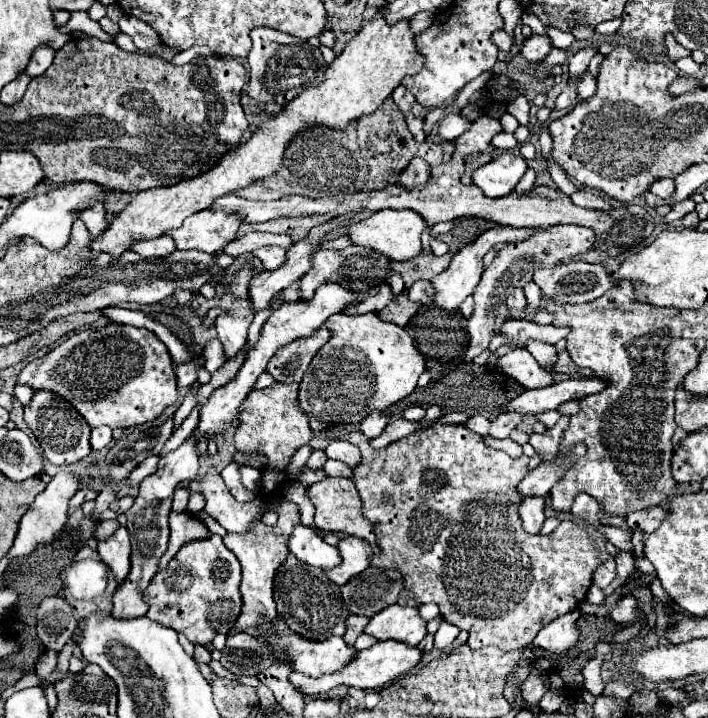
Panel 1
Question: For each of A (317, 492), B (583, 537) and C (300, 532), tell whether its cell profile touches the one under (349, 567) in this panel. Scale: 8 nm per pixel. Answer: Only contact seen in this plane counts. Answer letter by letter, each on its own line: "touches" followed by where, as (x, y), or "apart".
A: touches (360, 538)
B: touches (369, 560)
C: touches (339, 560)

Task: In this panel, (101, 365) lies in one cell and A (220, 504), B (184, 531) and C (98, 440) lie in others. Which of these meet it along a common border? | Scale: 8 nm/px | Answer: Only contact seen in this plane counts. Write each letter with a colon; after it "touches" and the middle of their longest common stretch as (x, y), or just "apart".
A: apart
B: apart
C: touches (103, 425)

